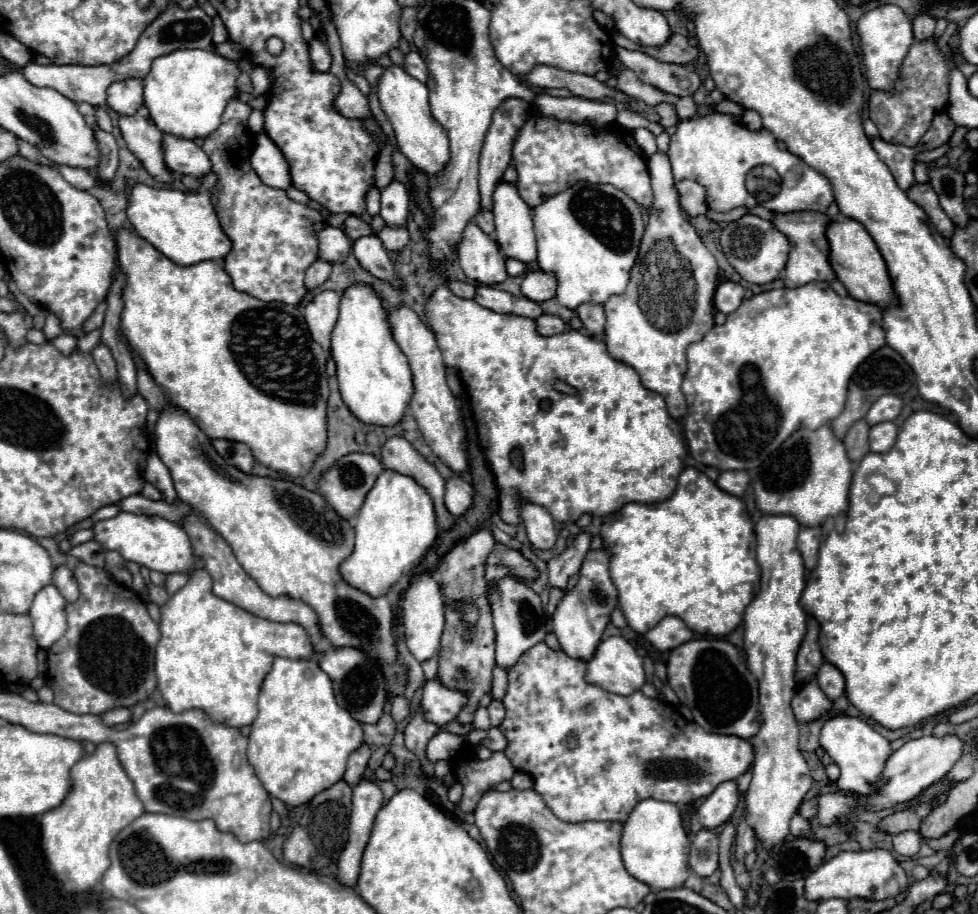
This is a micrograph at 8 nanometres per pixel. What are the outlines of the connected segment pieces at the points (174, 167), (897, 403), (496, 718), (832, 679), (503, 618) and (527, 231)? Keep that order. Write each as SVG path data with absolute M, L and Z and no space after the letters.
M170 134L164 136L164 160L166 166L180 176L202 178L212 168L210 158L200 146L196 146L192 140L176 138Z
M880 396L880 400L876 400L872 404L872 408L868 410L866 414L866 422L868 426L874 426L874 424L880 424L880 422L892 422L902 410L902 400L898 396Z
M492 700L490 706L488 706L488 712L490 712L490 722L492 722L492 726L500 726L502 720L504 720L504 716L506 716L504 704L502 704L500 700Z
M824 662L820 666L820 672L818 672L816 680L818 680L818 686L822 688L822 692L830 700L836 700L838 696L844 694L844 676L842 676L842 672L836 666Z
M510 576L494 586L490 594L490 606L492 606L494 630L496 630L496 664L504 670L510 670L524 652L528 652L538 642L544 642L546 612L542 608L538 594L524 580L510 578Z
M500 182L494 192L496 242L508 258L524 264L536 260L536 238L532 226L532 210L522 200L514 184Z

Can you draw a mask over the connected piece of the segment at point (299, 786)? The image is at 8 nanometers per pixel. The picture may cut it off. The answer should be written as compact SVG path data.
M274 658L272 670L264 678L258 696L258 716L250 726L248 736L248 762L256 768L256 774L274 798L280 798L288 806L302 806L310 802L324 788L330 788L344 776L348 756L362 746L362 724L350 716L348 710L338 706L328 674L316 660L290 660Z

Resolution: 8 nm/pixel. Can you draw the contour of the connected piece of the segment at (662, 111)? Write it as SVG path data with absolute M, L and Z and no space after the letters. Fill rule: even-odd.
M658 104L658 106L654 106L654 110L658 112L662 126L676 126L678 124L678 114L672 104Z

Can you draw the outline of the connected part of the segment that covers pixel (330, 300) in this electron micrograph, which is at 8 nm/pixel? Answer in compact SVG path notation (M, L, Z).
M326 290L316 294L314 300L304 306L304 318L308 330L324 350L330 350L330 334L338 320L338 304L340 304L340 294Z

